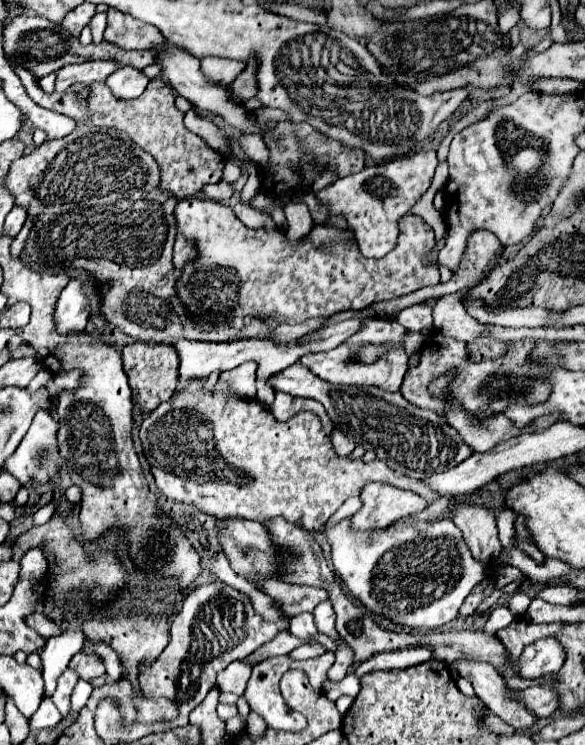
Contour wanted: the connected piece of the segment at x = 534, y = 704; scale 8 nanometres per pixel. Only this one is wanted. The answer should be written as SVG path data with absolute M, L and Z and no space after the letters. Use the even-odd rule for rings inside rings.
M554 685L528 687L524 691L516 691L516 695L510 693L510 699L522 701L526 711L530 711L538 719L550 717L558 711L558 695L554 693Z

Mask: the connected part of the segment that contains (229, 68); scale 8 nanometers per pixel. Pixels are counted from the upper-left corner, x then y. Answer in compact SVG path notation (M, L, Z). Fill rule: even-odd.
M204 57L202 59L202 71L214 83L230 85L244 69L246 69L246 63L234 61L234 59L222 59L222 57Z

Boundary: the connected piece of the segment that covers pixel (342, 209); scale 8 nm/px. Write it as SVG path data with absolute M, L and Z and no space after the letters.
M418 151L410 157L394 159L386 165L368 165L356 175L338 179L328 189L316 193L316 197L330 207L330 215L344 215L350 223L360 251L364 257L384 257L396 247L398 219L410 211L410 207L426 193L432 183L438 159L436 151Z

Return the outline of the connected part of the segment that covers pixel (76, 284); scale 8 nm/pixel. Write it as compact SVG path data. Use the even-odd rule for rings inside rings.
M72 279L64 289L56 305L56 327L64 335L72 331L84 331L90 317L90 301L86 291L82 289L80 279Z

